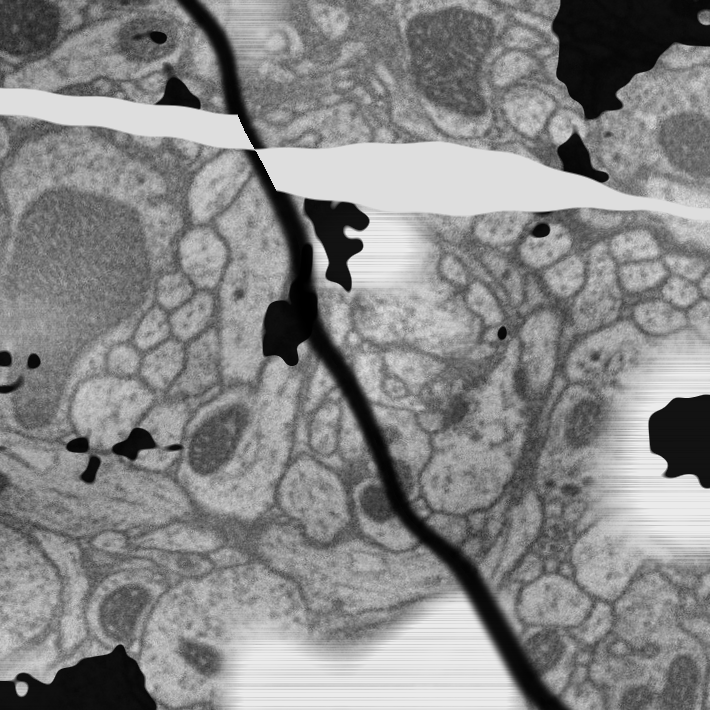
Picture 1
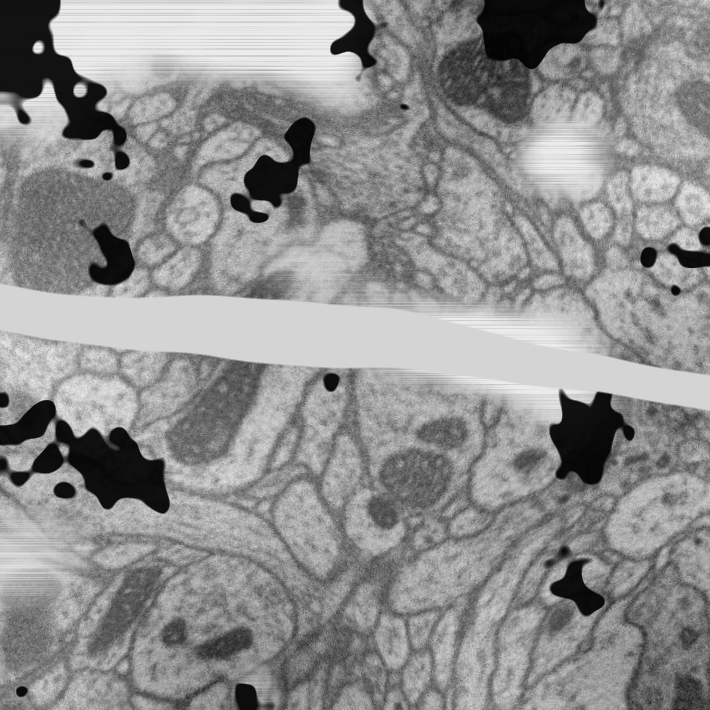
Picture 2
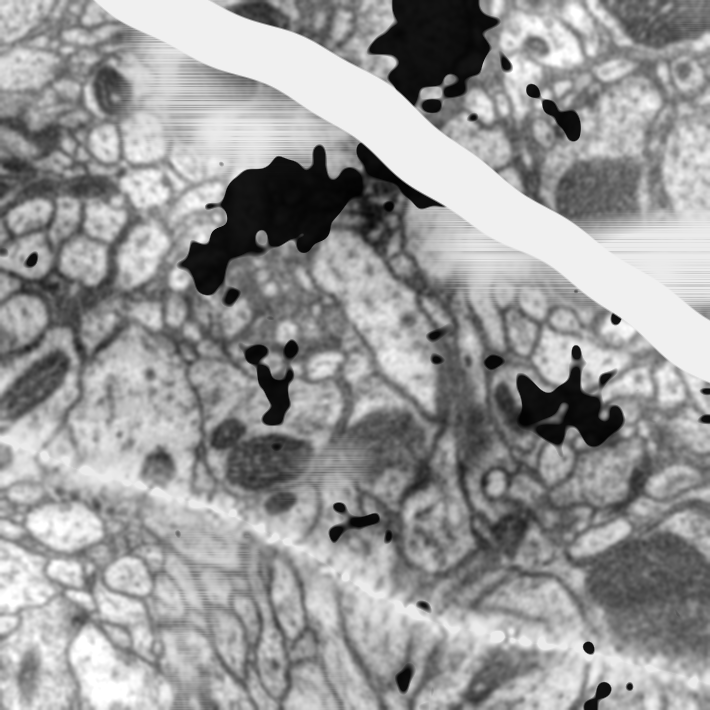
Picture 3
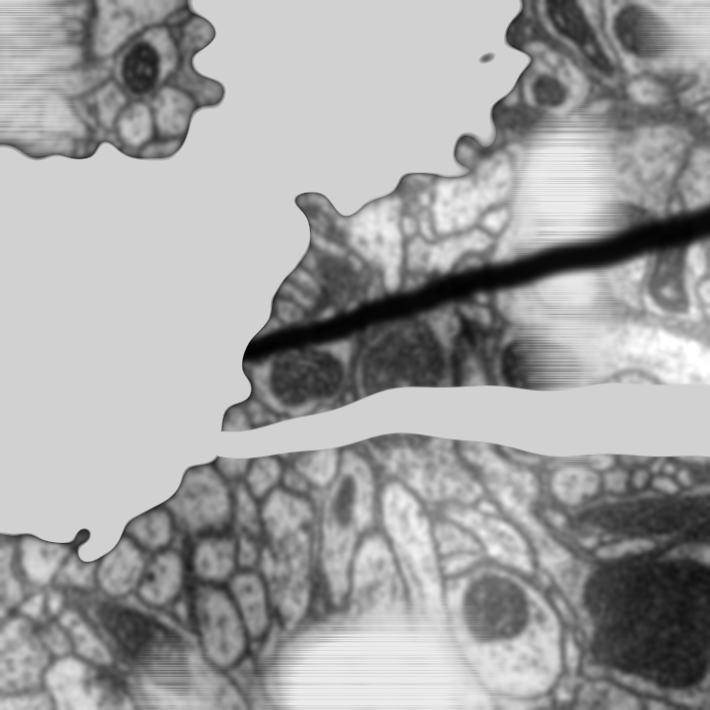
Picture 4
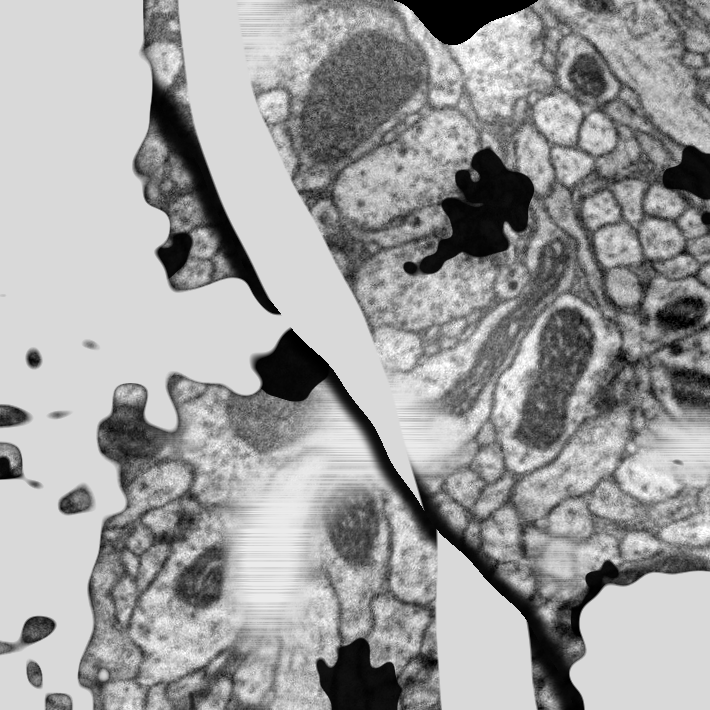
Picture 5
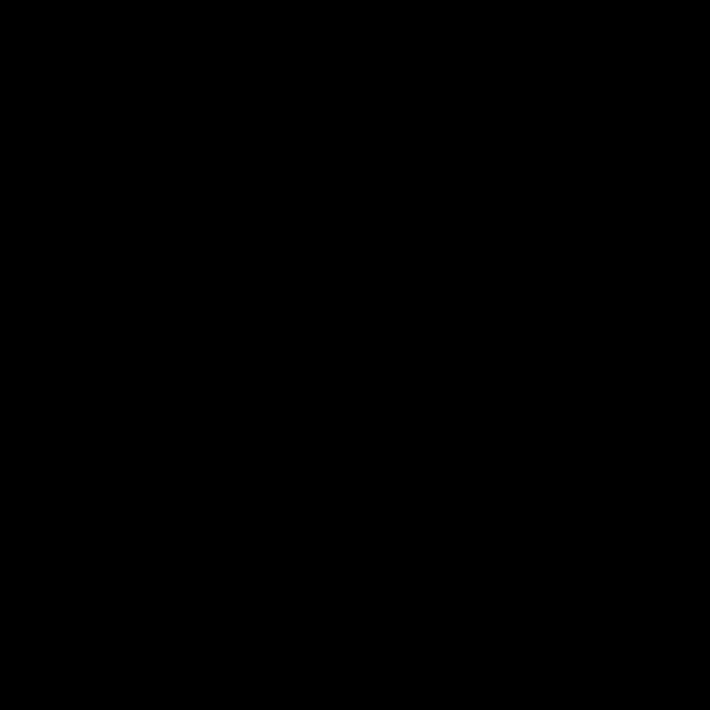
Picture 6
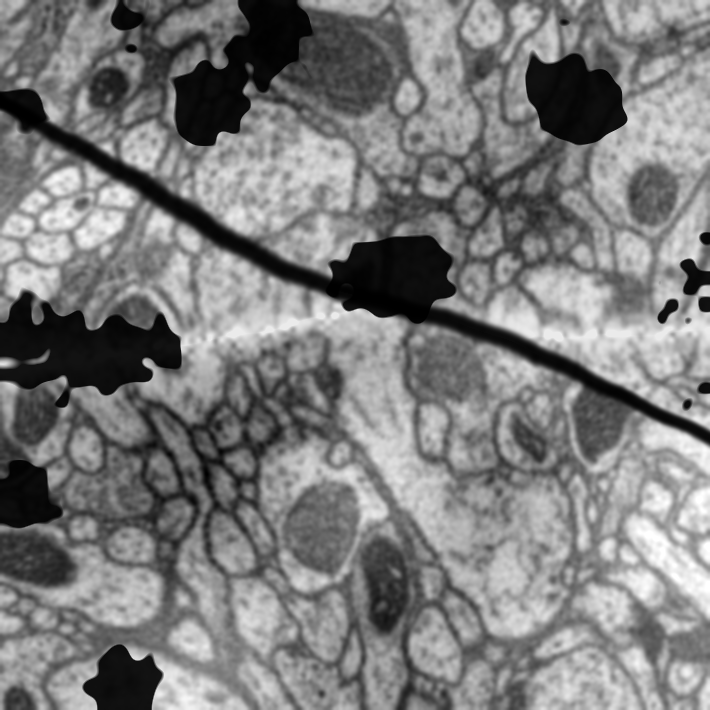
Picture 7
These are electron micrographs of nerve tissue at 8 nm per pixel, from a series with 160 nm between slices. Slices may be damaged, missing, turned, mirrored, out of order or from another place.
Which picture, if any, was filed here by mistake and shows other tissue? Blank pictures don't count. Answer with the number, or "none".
none

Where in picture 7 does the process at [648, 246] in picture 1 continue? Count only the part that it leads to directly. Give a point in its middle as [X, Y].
[64, 181]

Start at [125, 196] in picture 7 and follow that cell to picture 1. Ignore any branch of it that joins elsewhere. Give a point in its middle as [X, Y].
[548, 244]

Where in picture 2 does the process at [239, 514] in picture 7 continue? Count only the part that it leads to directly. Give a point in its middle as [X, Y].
[419, 672]

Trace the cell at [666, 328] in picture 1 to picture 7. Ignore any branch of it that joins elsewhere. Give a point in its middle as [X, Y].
[27, 285]

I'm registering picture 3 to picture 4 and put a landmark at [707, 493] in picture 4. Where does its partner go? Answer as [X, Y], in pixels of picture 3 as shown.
[680, 479]

